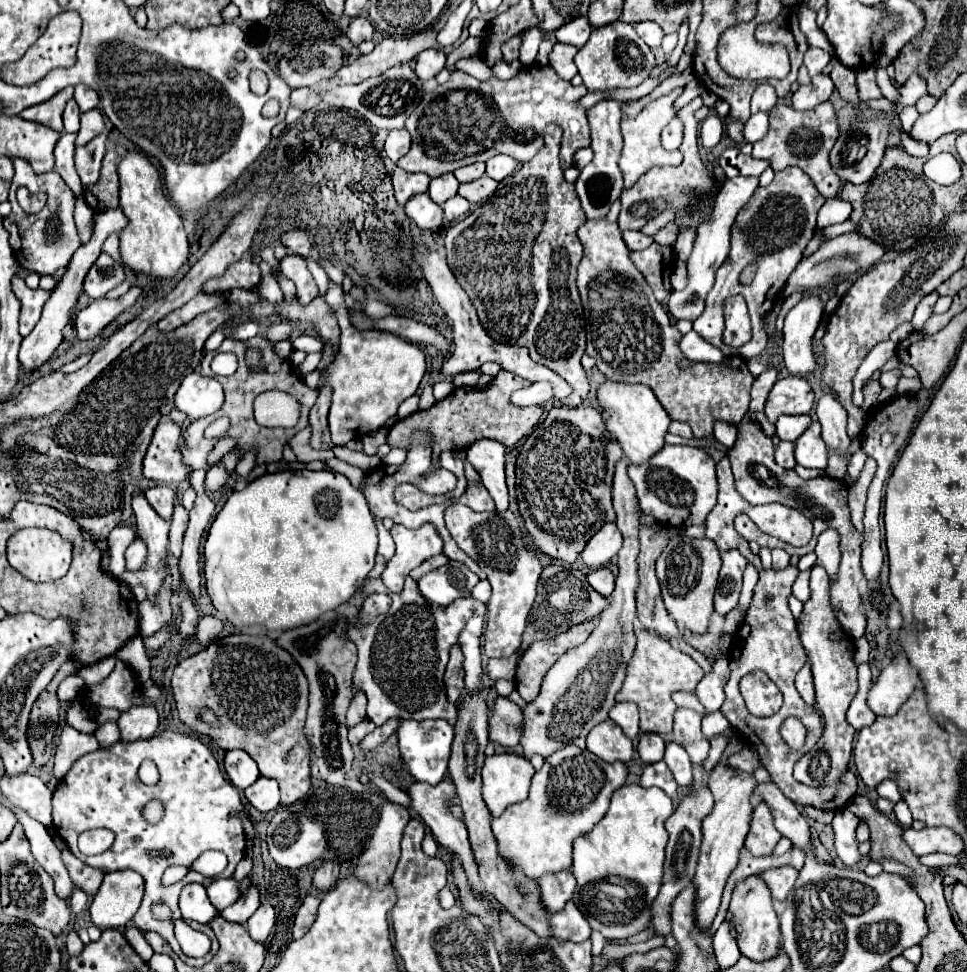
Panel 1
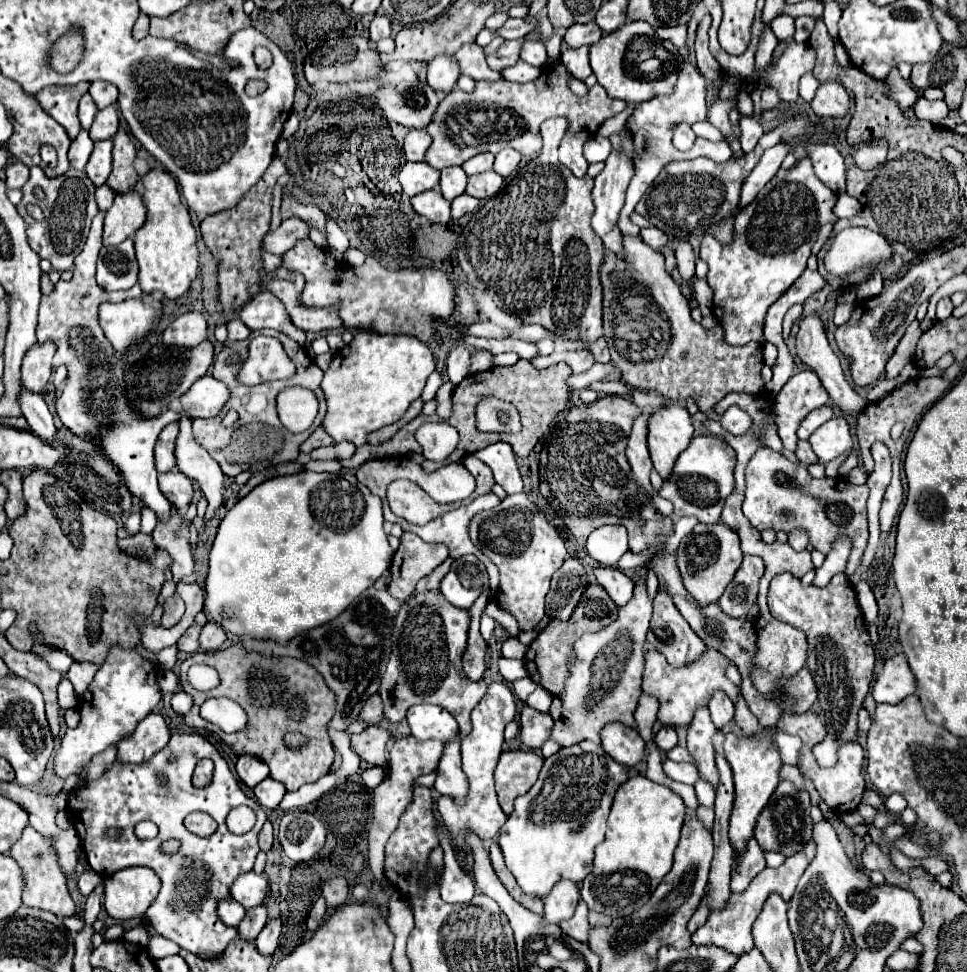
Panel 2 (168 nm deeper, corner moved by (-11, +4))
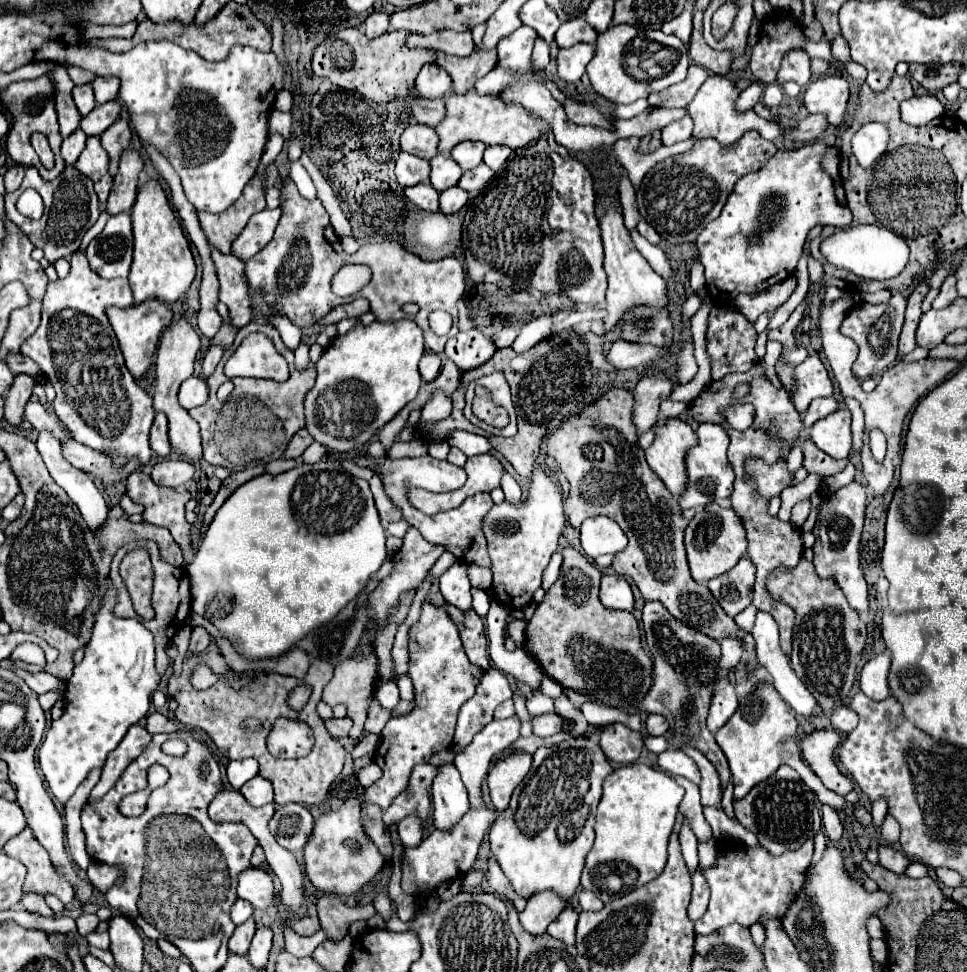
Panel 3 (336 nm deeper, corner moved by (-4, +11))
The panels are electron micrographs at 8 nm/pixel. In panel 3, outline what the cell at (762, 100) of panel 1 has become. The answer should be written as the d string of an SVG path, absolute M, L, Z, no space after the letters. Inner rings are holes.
M752 82L744 92L740 92L738 100L736 100L736 112L748 112L756 106L756 102L762 98L762 84L760 82Z

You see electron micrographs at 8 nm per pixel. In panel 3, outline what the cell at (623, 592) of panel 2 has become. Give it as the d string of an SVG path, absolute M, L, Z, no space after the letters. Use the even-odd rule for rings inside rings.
M616 574L602 576L600 602L612 610L628 610L630 612L634 608L634 596L632 596L628 582Z

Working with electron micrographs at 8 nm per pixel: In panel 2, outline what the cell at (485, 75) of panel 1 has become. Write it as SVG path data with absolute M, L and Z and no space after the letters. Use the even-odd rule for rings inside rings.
M523 61L515 63L513 67L505 67L505 69L501 71L503 79L507 79L507 81L515 81L515 83L527 83L529 79L537 79L539 73L541 73L539 67L527 65L527 63L523 63Z

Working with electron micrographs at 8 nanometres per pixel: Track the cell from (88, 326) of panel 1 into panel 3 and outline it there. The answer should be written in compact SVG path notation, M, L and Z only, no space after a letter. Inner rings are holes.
M138 304L138 306L130 306L126 310L108 308L106 314L110 318L110 324L112 324L116 336L118 336L120 350L122 350L122 354L126 358L126 368L130 370L134 380L144 378L148 368L154 362L154 354L156 354L162 332L172 324L170 308L164 306L164 304Z

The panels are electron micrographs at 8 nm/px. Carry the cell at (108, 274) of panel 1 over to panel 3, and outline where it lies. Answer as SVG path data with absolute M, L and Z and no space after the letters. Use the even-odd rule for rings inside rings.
M120 212L116 216L110 216L106 228L90 242L86 256L90 262L90 268L102 276L102 278L126 278L132 264L132 220L128 212Z

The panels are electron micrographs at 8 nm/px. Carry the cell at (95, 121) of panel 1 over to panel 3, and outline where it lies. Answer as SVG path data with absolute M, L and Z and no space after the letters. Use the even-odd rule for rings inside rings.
M106 102L102 106L96 106L90 114L86 114L80 122L80 128L88 134L88 136L100 136L110 124L114 124L120 116L120 104L114 102Z

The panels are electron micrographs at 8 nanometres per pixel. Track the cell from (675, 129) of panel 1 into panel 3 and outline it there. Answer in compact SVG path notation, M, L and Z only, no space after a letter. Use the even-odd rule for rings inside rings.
M686 114L684 118L670 122L666 128L662 128L662 144L672 146L680 140L688 140L692 136L692 118Z

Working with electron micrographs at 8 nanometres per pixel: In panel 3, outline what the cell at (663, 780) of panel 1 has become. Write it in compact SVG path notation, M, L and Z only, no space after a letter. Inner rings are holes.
M666 750L658 756L658 766L670 774L682 776L694 784L700 784L700 772L696 762L682 750Z

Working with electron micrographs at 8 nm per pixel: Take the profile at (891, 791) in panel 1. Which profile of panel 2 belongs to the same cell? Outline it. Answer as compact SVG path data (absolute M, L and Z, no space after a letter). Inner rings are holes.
M893 793L893 795L889 795L889 797L887 797L885 807L887 807L887 811L889 811L889 813L899 815L899 813L901 813L901 811L907 807L907 801L905 801L905 797L903 797L903 795Z

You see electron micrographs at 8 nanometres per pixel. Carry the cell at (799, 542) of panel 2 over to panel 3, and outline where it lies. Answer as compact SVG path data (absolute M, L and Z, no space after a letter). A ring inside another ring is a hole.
M810 498L798 502L798 504L792 508L792 518L790 518L790 522L796 524L796 526L802 526L802 524L806 522L808 514L810 514Z

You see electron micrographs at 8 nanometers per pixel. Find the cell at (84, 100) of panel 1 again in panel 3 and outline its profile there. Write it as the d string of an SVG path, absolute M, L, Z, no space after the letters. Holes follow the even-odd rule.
M98 76L92 82L92 88L94 88L94 94L96 94L96 102L104 104L104 102L110 102L110 100L118 98L120 80L116 76L104 76L104 78Z

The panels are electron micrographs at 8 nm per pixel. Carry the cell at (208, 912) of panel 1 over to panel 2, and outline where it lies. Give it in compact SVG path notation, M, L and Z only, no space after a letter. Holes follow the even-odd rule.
M223 897L217 901L217 917L229 925L229 927L237 927L237 923L243 919L245 909L241 907L241 903L237 903L231 897Z

